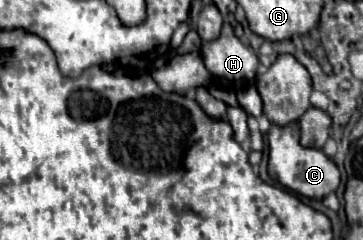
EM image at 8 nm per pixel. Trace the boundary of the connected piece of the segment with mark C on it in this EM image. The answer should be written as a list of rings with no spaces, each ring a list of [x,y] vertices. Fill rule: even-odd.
[[[298,124],[286,126],[270,126],[268,132],[268,146],[270,146],[270,160],[268,160],[268,174],[278,180],[282,186],[308,196],[308,198],[324,198],[326,194],[334,192],[340,184],[340,170],[338,166],[316,148],[302,148],[300,146],[300,130]]]

